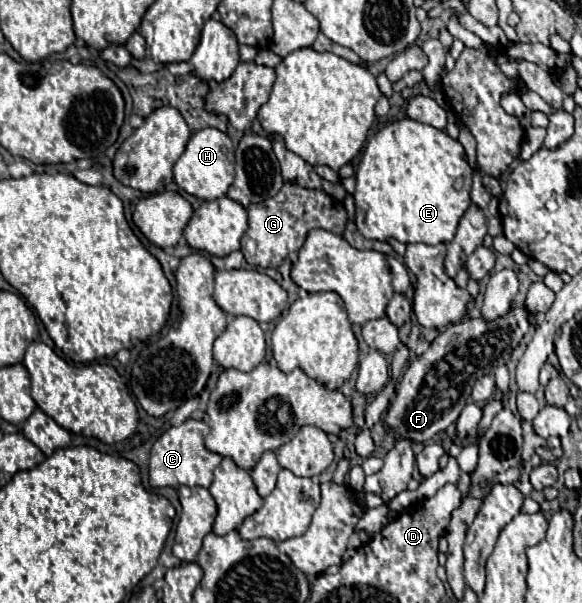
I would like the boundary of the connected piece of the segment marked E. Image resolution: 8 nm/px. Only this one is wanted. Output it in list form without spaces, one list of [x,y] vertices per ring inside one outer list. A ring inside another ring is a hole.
[[[411,118],[397,120],[385,128],[381,128],[369,142],[361,156],[355,180],[355,224],[357,230],[367,240],[387,242],[395,238],[403,244],[423,242],[423,244],[447,244],[455,238],[457,224],[465,210],[471,206],[469,192],[471,192],[471,178],[473,170],[467,164],[463,146],[449,138],[447,132],[437,130],[433,126],[415,122]]]

